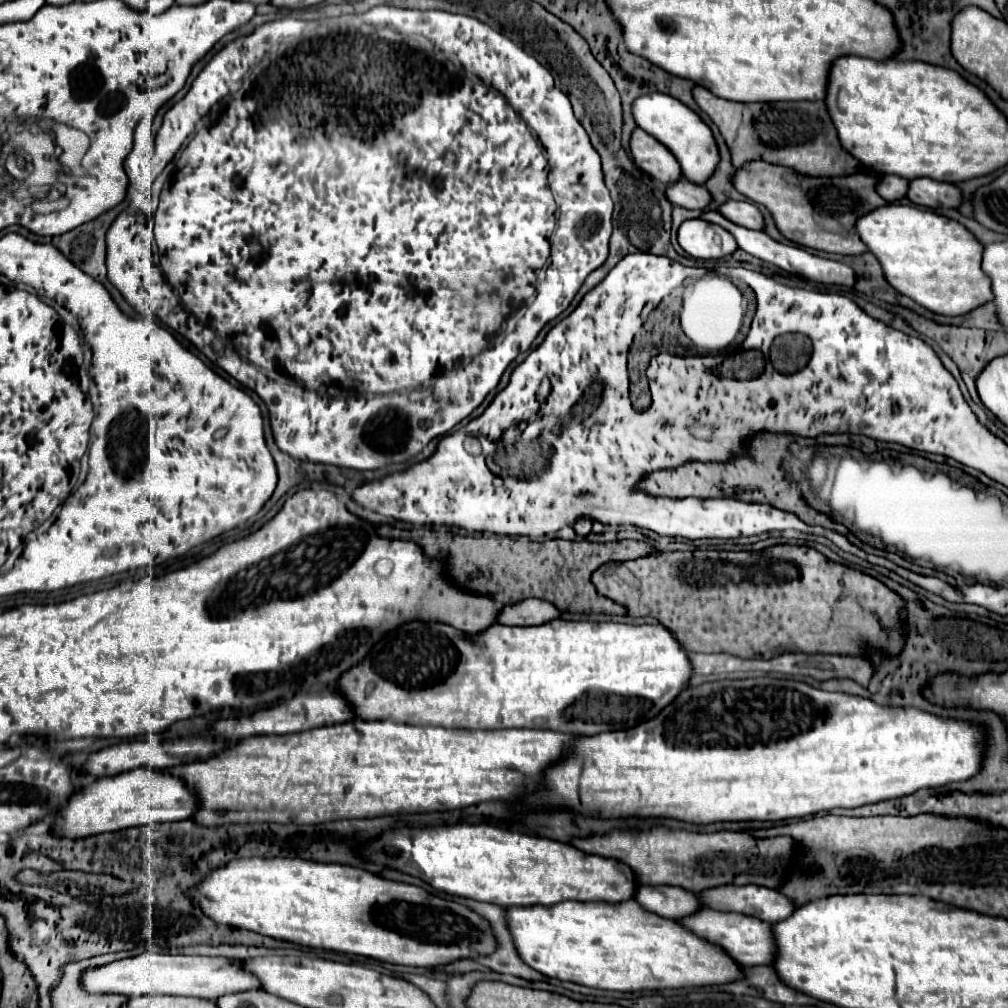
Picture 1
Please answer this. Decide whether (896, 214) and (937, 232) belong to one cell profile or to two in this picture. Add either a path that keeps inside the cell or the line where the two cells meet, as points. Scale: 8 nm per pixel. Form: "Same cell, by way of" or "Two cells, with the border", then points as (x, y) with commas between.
Same cell, by way of (920, 219)

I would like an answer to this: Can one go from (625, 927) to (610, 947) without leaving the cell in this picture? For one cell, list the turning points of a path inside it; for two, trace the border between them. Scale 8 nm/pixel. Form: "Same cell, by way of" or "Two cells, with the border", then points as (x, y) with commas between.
Same cell, by way of (608, 940)

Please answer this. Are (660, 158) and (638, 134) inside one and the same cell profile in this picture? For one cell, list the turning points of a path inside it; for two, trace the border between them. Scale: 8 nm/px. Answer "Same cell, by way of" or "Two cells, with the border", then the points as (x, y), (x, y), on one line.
Same cell, by way of (646, 150)

